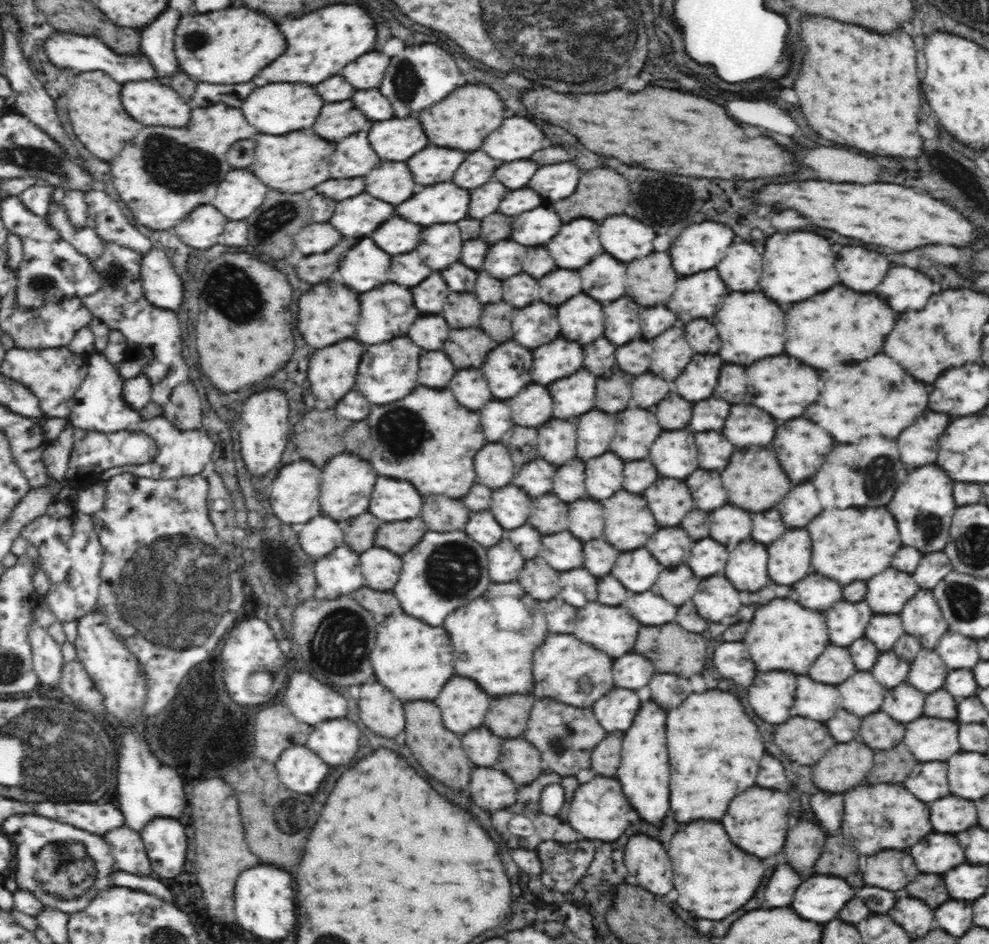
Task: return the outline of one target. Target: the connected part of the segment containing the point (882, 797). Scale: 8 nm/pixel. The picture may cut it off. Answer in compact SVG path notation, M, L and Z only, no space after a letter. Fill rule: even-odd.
M878 784L856 786L844 794L842 832L860 854L874 854L884 848L910 848L932 832L930 814L924 802L914 798L904 786Z

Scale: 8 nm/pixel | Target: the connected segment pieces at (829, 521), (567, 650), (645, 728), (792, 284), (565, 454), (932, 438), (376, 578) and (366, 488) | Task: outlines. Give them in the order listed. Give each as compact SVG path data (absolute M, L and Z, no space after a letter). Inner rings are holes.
M886 508L822 512L806 528L812 536L812 568L840 584L868 580L890 568L894 554L902 546L896 522Z
M548 634L544 644L534 652L534 694L588 708L614 688L612 664L614 660L610 656L580 642L572 634ZM582 680L588 680L588 684L582 684Z
M642 704L636 720L624 734L621 744L620 768L616 772L618 782L636 808L642 820L652 826L662 826L670 810L670 790L668 790L668 752L666 752L666 712L654 704Z
M792 232L792 234L774 234L768 238L764 248L764 266L766 272L760 278L760 286L768 298L772 298L778 304L792 304L806 300L818 292L828 290L830 286L838 284L838 272L836 272L836 256L832 252L832 246L826 238L812 234L812 232ZM794 290L794 292L784 292Z
M550 420L538 428L538 456L550 464L566 464L576 458L576 428L566 420Z
M926 410L910 428L906 428L900 438L900 458L908 472L924 464L934 464L938 456L938 436L948 426L950 418L942 412Z
M373 547L360 554L360 568L366 586L376 591L388 591L397 584L402 562L394 552Z
M337 454L328 460L328 464L322 470L322 480L320 480L320 510L322 514L330 516L336 522L356 518L362 512L368 510L368 498L370 498L370 488L374 488L376 482L376 472L368 461L360 460L358 456L348 456L348 454Z

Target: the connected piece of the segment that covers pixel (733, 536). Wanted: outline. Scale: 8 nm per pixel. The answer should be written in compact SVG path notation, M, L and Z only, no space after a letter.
M722 506L712 512L710 536L722 544L738 544L750 538L750 514L738 506Z

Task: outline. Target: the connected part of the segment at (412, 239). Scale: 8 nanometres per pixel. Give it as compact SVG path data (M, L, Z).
M400 216L390 218L388 222L384 222L374 234L374 242L388 254L404 254L410 252L418 246L420 240L420 232L422 226L412 224Z

